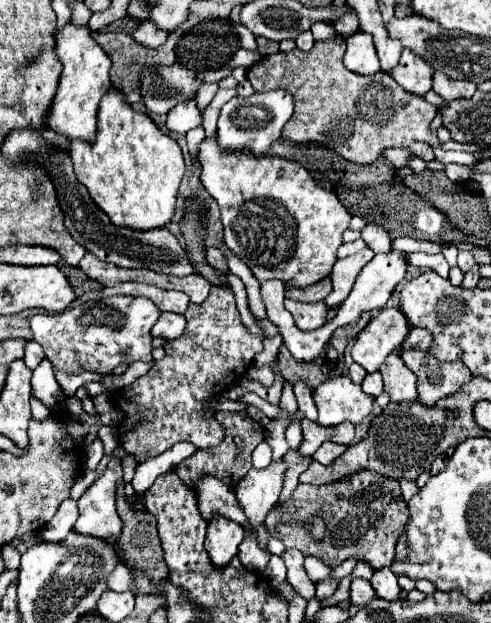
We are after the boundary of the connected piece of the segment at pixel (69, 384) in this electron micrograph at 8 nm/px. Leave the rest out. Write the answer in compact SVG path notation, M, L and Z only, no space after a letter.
M54 369L55 378L59 383L63 394L65 397L69 398L73 396L77 389L81 387L86 382L100 382L101 379L105 378L105 375L101 375L100 373L91 373L84 372L79 375L67 375L57 369Z

